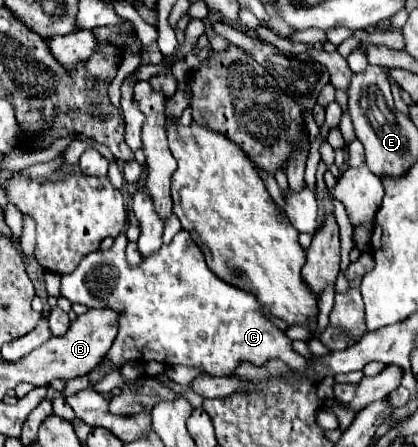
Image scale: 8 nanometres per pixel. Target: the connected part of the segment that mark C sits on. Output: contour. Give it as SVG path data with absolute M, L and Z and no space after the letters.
M180 230L172 238L172 244L162 246L156 256L142 260L138 266L128 266L124 258L126 244L128 238L122 232L108 252L98 250L88 254L76 272L62 276L60 286L60 296L70 302L86 304L88 308L108 306L122 312L118 336L106 356L118 368L128 360L156 360L166 366L182 364L216 376L232 376L242 362L264 366L268 360L280 358L290 368L296 368L298 374L316 381L310 362L300 356L292 348L292 340L266 318L258 298L214 276L206 268L204 254L188 232Z

